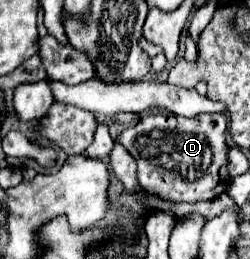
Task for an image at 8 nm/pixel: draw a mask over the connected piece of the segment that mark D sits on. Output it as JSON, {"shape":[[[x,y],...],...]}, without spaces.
{"shape":[[[174,113],[148,115],[136,125],[124,129],[118,135],[118,143],[136,159],[138,165],[138,183],[146,191],[160,195],[170,203],[196,203],[202,199],[214,199],[230,189],[230,175],[224,171],[228,167],[228,145],[226,145],[228,117],[224,113],[200,113],[196,117],[180,117]]]}

